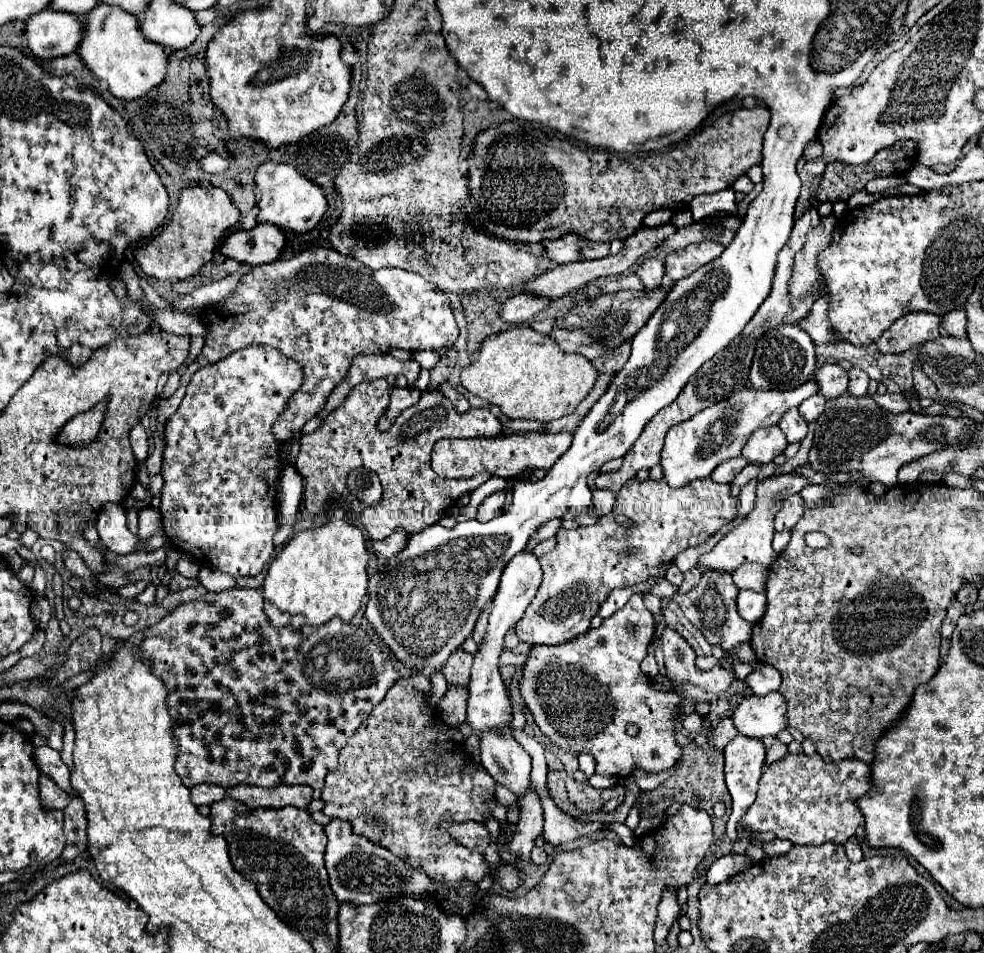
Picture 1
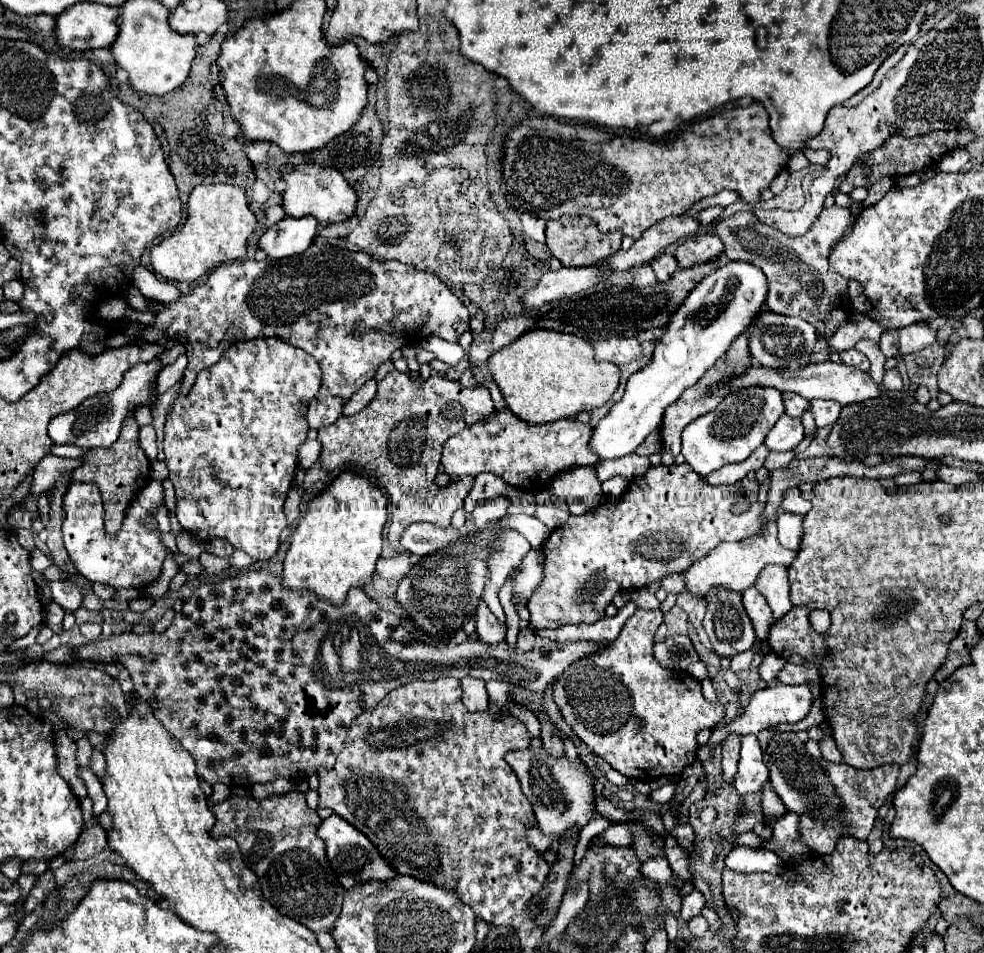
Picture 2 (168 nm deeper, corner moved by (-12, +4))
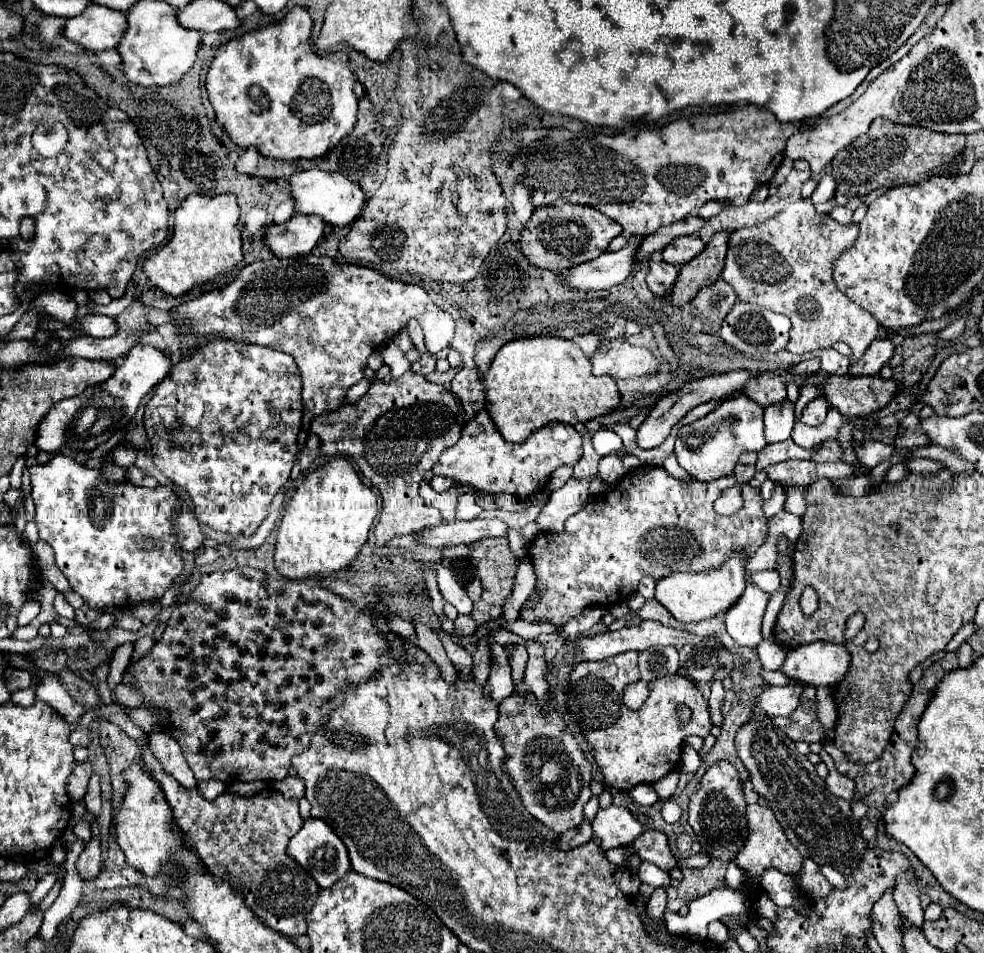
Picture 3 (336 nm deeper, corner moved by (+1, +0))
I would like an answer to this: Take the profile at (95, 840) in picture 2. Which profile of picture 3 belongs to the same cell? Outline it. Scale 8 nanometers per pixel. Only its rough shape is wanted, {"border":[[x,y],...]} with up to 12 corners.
{"border":[[95,835],[77,861],[81,879],[93,879],[101,869],[101,847]]}

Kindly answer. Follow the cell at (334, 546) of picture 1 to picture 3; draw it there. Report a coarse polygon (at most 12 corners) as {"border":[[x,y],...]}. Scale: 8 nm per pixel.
{"border":[[347,459],[287,503],[275,569],[329,577],[365,545],[377,495]]}

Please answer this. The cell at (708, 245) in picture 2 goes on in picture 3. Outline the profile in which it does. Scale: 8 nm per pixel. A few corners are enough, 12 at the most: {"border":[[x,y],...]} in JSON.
{"border":[[697,235],[679,237],[665,247],[663,261],[689,263],[705,243]]}

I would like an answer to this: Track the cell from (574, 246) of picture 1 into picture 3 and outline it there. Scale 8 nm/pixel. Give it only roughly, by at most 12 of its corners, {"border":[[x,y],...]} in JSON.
{"border":[[557,199],[521,233],[531,265],[561,273],[607,251],[619,223]]}

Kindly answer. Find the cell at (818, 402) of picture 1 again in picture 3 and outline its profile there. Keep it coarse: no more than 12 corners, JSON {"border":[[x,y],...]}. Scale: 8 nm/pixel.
{"border":[[817,397],[803,409],[801,423],[815,427],[825,421],[827,401]]}

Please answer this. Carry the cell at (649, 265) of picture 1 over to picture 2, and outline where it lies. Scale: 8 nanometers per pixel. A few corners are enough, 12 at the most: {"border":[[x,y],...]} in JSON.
{"border":[[668,253],[652,259],[658,281],[668,281],[678,269],[676,257]]}

